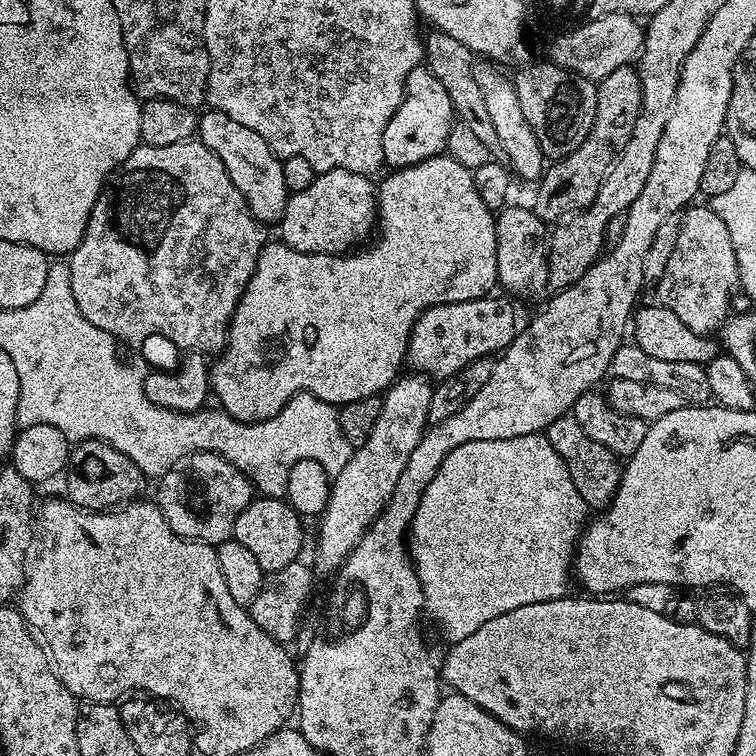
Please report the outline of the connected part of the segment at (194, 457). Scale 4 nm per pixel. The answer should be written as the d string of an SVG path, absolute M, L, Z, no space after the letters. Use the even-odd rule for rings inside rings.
M191 452L186 458L174 462L166 474L159 477L156 488L155 503L160 505L162 514L166 522L178 536L183 536L185 540L199 540L202 544L213 546L220 544L224 540L232 539L234 522L238 514L242 514L244 507L254 499L254 489L251 480L228 460L223 460L214 452Z

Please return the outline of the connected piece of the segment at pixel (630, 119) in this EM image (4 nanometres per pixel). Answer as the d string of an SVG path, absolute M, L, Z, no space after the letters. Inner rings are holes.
M635 67L619 68L614 70L614 74L606 74L606 78L598 81L594 126L590 126L586 142L582 142L578 150L553 159L538 181L540 189L536 192L534 211L540 220L560 222L592 205L613 162L626 146L626 142L630 142L630 134L634 130L641 104L642 82Z

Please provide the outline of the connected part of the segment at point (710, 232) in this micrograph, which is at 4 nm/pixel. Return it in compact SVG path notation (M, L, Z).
M689 207L683 213L681 230L678 234L677 245L674 246L673 256L655 288L657 287L656 292L660 295L659 303L663 307L672 311L685 326L690 326L694 334L708 336L715 333L730 315L728 307L732 304L732 291L737 291L740 271L738 270L738 258L734 254L734 242L730 242L726 224L718 218L718 214L712 212L711 207L696 207Z

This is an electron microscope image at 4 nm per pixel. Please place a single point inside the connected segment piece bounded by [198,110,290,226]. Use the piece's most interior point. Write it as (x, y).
(253, 167)

